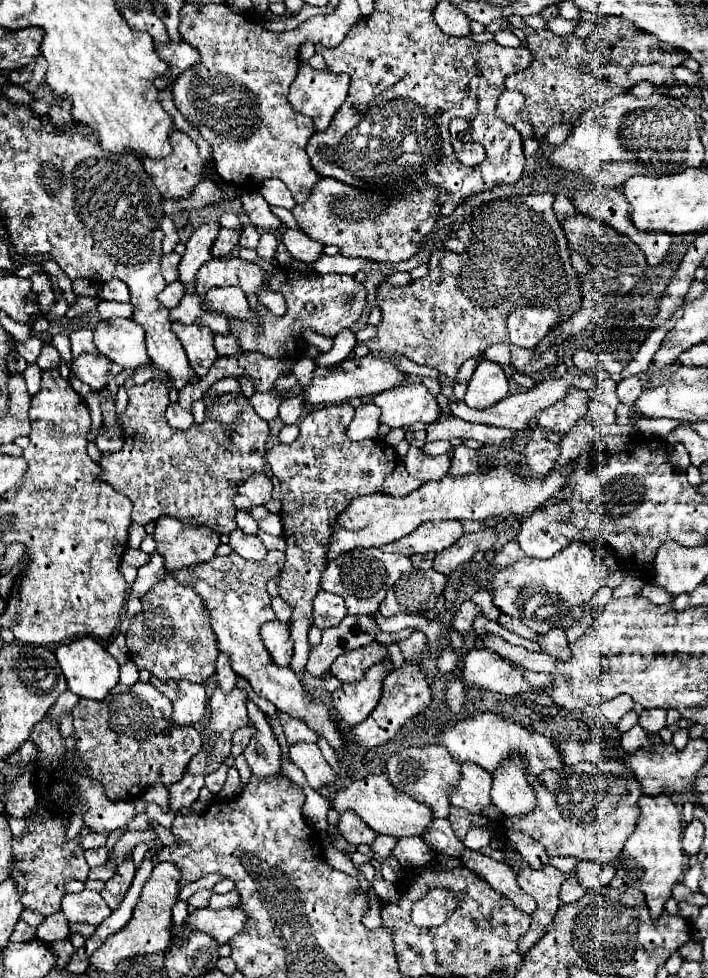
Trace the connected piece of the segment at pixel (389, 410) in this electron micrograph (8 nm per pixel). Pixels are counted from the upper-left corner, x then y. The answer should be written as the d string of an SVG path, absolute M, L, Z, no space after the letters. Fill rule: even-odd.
M402 383L400 387L374 395L374 403L382 409L380 423L388 427L406 427L414 423L432 423L440 409L436 397L422 383Z

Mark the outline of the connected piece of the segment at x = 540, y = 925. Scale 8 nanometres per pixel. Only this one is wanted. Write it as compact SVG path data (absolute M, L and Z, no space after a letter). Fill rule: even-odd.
M546 865L544 869L538 869L538 871L532 867L526 867L520 871L518 885L526 893L530 893L538 903L538 907L532 913L530 929L518 941L518 953L520 955L524 955L530 949L530 945L534 945L534 941L538 941L538 937L542 937L546 927L552 923L552 919L560 907L558 889L570 875L572 873L562 873L552 865Z

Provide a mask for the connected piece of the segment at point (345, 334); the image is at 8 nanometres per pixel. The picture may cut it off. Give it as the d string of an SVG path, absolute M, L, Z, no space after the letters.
M344 329L334 337L334 347L328 353L318 355L314 361L318 367L336 365L338 361L344 361L348 357L348 353L354 349L354 345L356 345L356 335L352 333L352 329Z

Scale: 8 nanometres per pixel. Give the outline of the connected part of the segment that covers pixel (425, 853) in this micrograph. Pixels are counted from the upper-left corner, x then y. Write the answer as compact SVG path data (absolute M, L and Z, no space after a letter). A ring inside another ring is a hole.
M406 837L406 839L400 839L398 845L394 847L392 855L396 857L396 861L404 869L416 869L416 867L430 865L434 861L434 857L436 857L436 853L424 843L422 837Z

